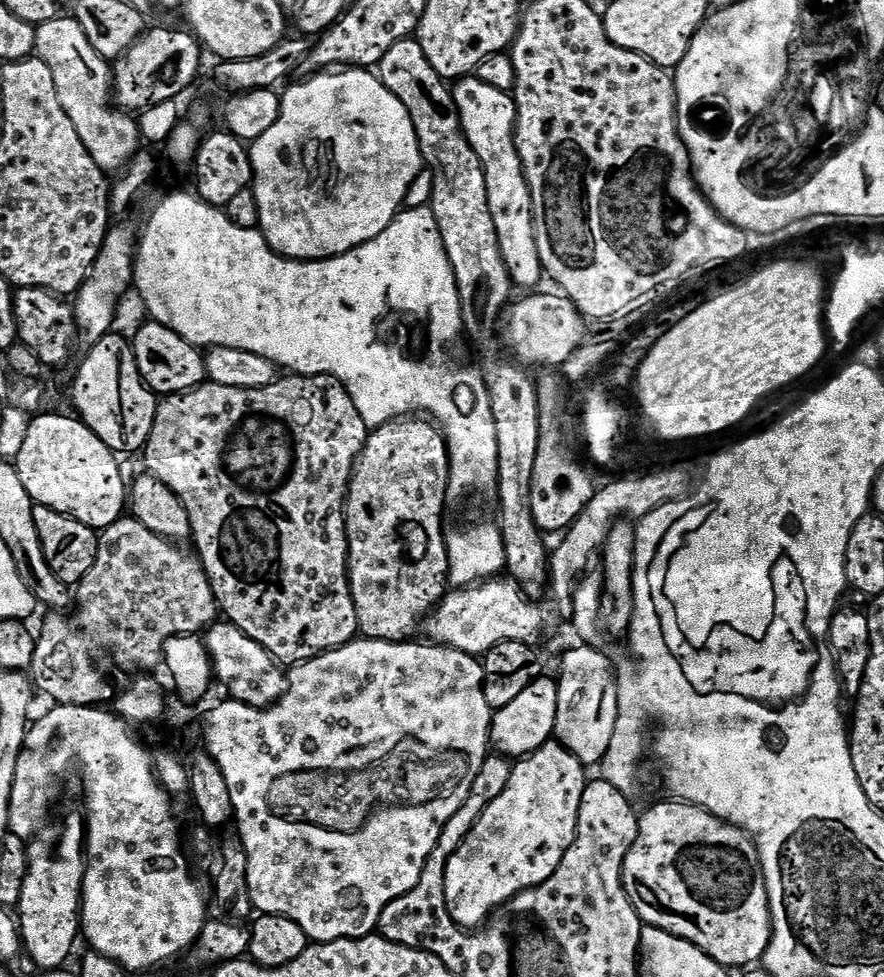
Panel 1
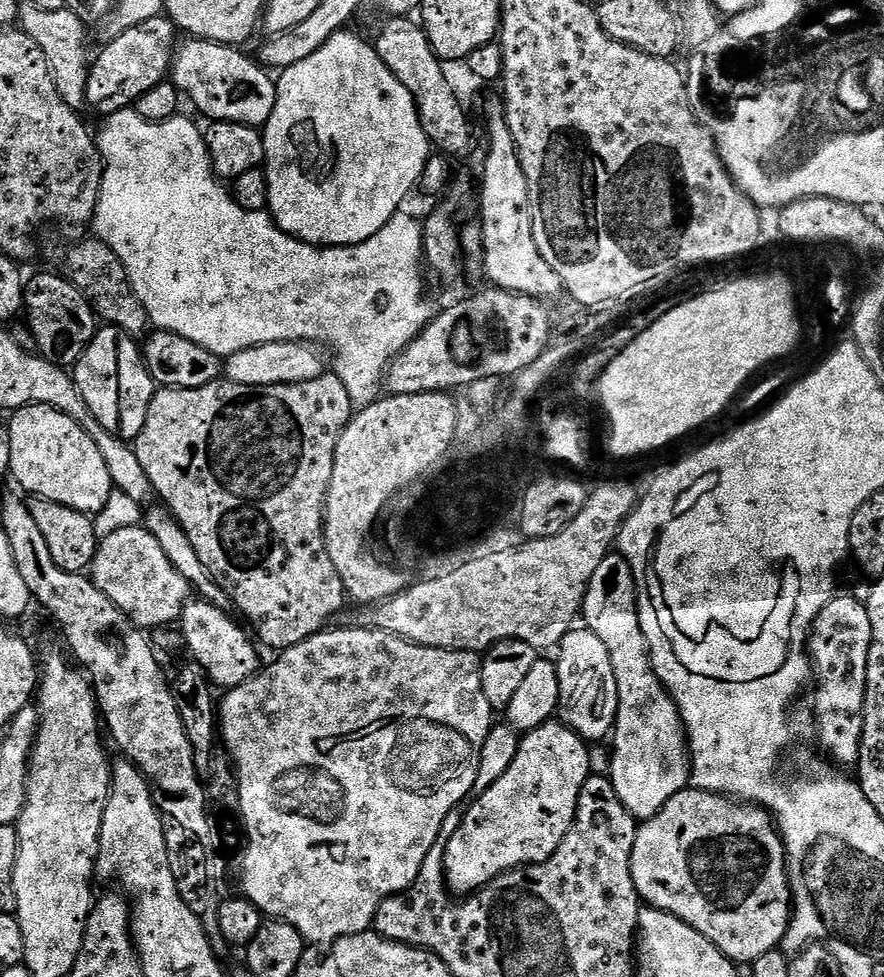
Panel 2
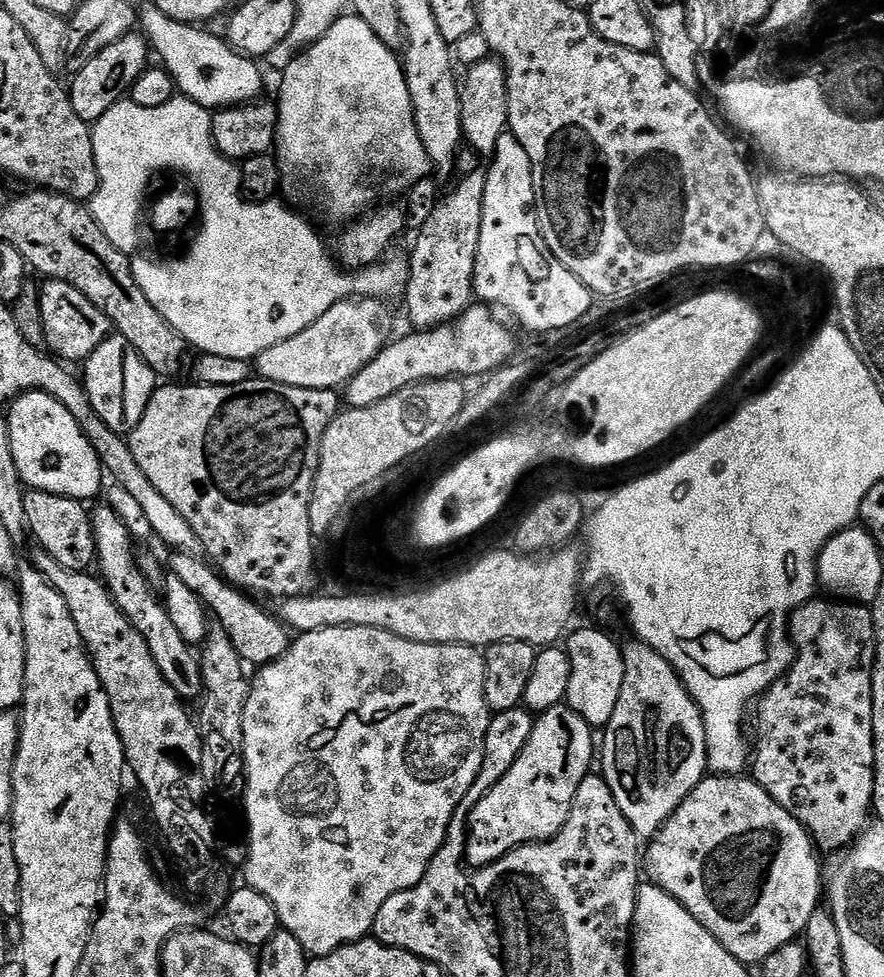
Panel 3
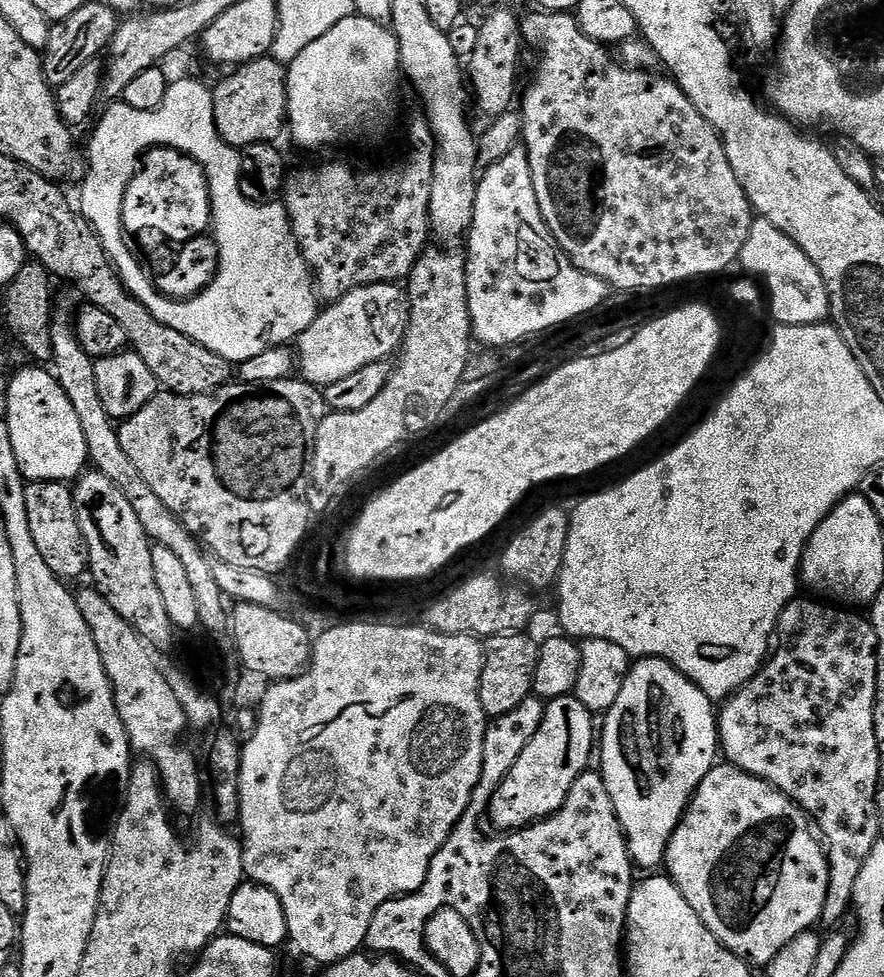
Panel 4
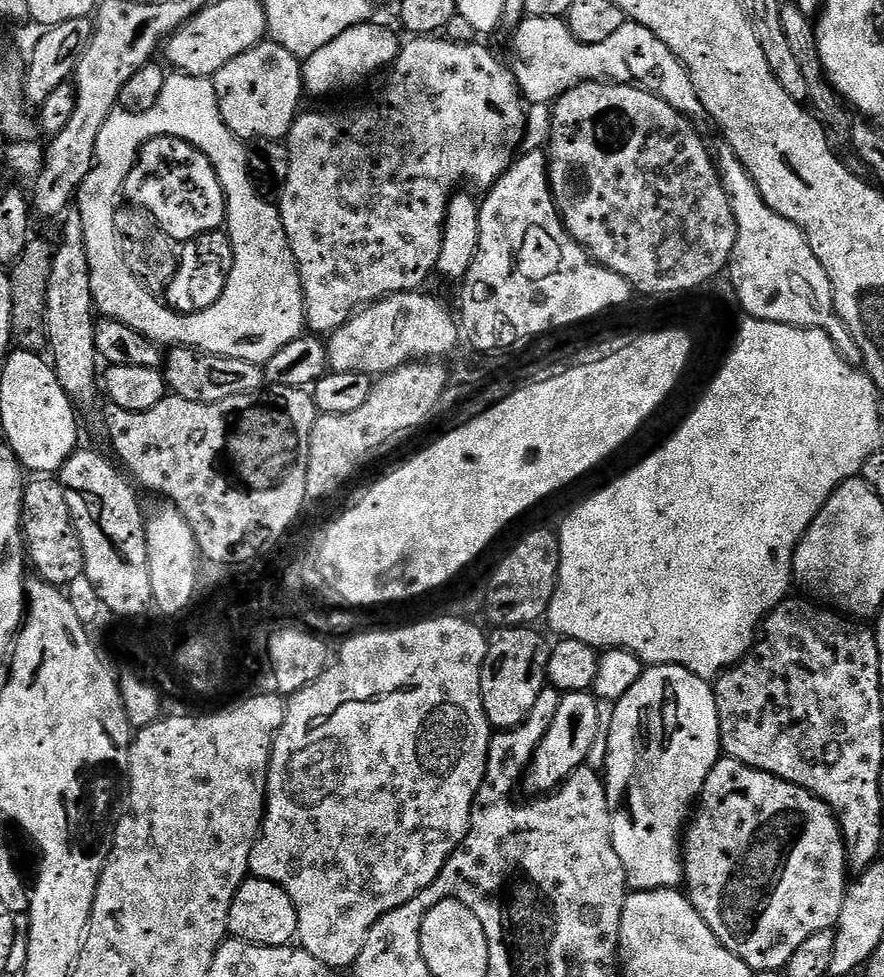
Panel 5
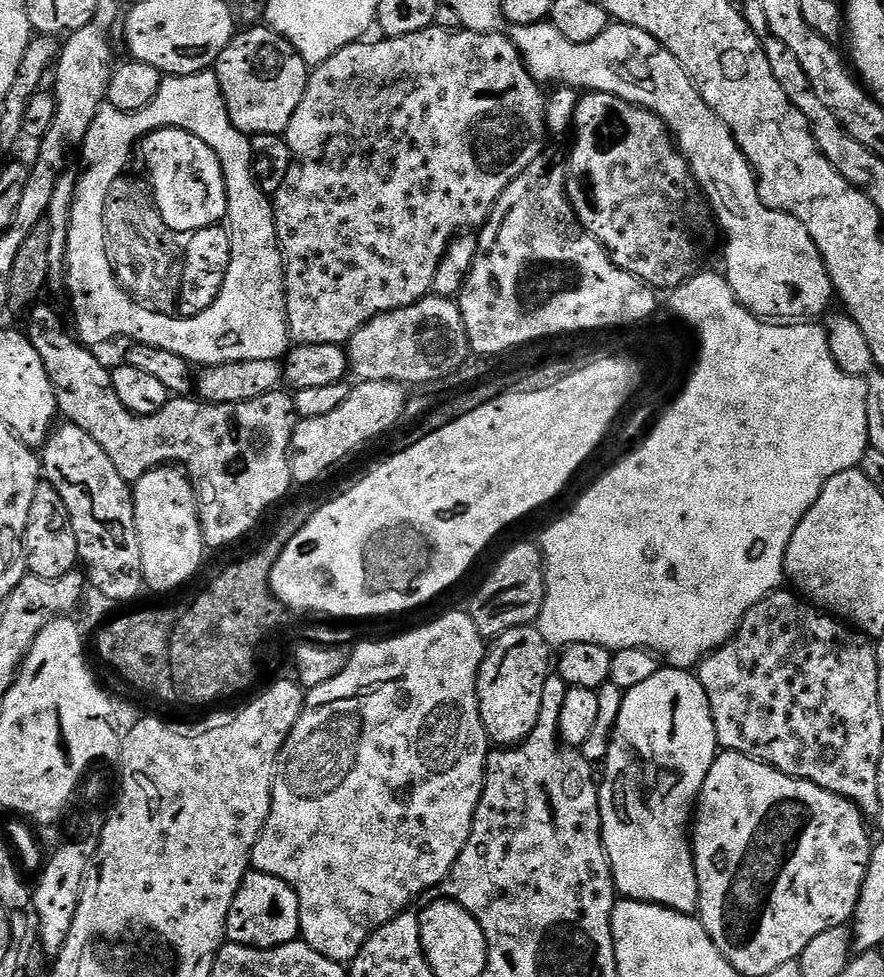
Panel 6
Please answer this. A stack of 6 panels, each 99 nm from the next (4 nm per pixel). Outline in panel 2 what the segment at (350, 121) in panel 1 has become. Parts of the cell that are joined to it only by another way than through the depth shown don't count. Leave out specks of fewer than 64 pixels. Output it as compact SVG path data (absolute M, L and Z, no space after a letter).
M341 30L335 32L324 45L310 58L302 58L294 66L283 69L279 73L276 83L276 101L274 102L273 113L262 127L262 167L264 178L268 183L268 206L276 227L280 228L287 236L301 240L304 244L314 244L322 248L349 248L355 244L366 242L366 238L374 238L390 218L401 211L400 203L411 194L417 191L422 174L429 167L428 152L430 145L428 136L422 130L420 117L416 114L416 104L412 96L405 91L404 87L380 58L376 56L375 47L371 43L356 38L351 32Z

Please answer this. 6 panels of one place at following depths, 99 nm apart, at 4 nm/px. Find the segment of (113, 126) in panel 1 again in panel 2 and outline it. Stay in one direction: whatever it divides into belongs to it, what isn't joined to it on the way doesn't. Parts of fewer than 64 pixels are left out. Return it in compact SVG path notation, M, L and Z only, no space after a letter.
M35 10L21 11L18 17L19 27L42 50L52 79L56 82L56 89L60 96L73 110L79 109L79 104L85 103L84 91L88 85L88 69L90 56L84 53L84 32L86 25L72 12L61 10L59 12L37 12Z

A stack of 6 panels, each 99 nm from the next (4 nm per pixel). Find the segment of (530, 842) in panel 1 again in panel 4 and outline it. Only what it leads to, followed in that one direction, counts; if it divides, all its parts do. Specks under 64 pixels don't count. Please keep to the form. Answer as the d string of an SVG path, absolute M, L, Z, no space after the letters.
M574 694L547 701L542 726L538 726L534 738L530 738L526 750L518 754L518 762L514 762L510 774L506 774L498 790L494 790L494 798L488 804L487 819L492 820L493 826L496 827L493 829L507 834L518 828L529 828L539 820L548 819L564 805L574 782L589 767L588 759L591 756L593 759L594 756L594 741L598 736L598 728L597 725L596 728L592 725L592 720L594 720L594 713L586 706L582 706L582 702L578 702Z

